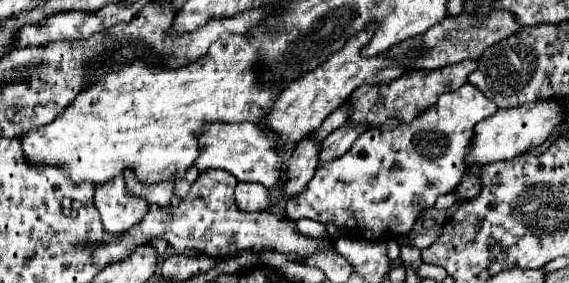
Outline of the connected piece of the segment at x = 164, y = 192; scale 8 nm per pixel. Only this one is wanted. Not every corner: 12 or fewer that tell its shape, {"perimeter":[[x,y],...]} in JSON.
{"perimeter":[[133,173],[127,179],[127,191],[155,205],[169,205],[175,179],[161,185],[141,185]]}

